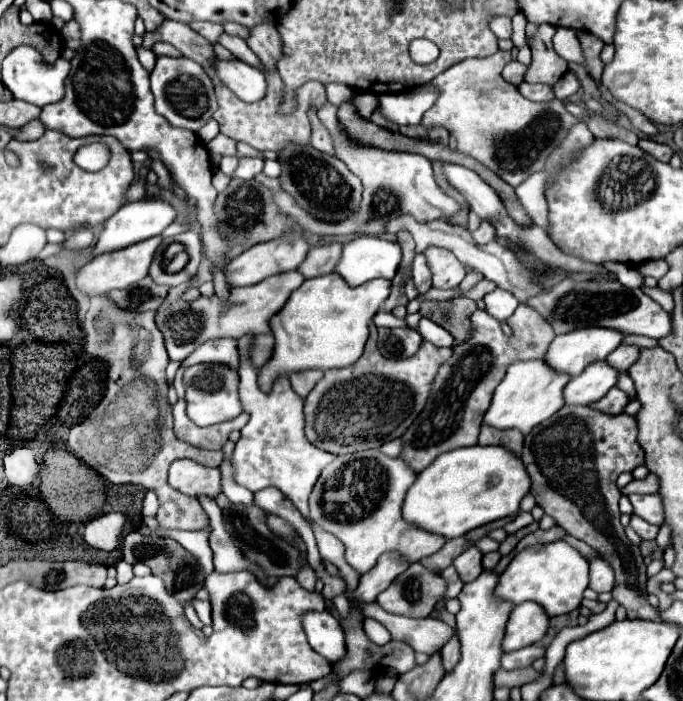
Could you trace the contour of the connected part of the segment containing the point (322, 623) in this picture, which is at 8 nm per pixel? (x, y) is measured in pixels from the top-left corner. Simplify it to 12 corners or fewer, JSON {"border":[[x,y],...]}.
{"border":[[327,610],[303,614],[313,650],[331,664],[345,652],[341,622]]}

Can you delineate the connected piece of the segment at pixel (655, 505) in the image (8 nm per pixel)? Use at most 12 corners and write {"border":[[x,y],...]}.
{"border":[[631,494],[633,514],[661,526],[663,502],[657,494]]}

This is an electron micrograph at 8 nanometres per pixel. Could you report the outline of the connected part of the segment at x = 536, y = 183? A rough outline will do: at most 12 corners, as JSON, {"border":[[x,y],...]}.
{"border":[[537,172],[515,188],[531,220],[547,230],[547,174]]}

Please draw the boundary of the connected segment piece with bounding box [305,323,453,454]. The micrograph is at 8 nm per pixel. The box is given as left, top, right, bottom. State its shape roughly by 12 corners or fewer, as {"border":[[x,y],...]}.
{"border":[[423,340],[363,356],[305,398],[309,442],[333,454],[403,436],[453,353]]}

